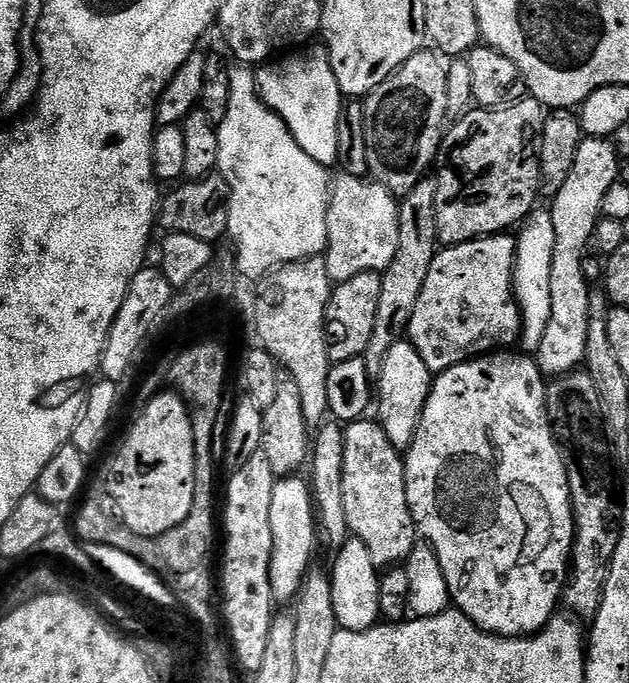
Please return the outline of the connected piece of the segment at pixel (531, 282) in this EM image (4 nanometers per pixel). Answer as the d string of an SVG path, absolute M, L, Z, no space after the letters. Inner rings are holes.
M537 206L519 225L516 236L516 264L512 268L512 286L520 304L524 323L520 330L519 347L535 354L550 322L550 262L554 262L554 218L547 207Z

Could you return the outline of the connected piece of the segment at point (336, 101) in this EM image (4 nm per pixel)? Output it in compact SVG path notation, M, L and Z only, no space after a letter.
M320 44L313 46L259 65L255 71L256 88L263 103L287 124L298 146L320 165L332 168L339 163L338 118L344 109L344 95L330 66L327 49Z

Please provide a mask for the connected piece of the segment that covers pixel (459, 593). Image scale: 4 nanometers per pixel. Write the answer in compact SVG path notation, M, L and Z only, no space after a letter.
M497 350L491 354L478 356L446 369L433 379L432 389L426 398L426 406L422 410L422 422L418 422L414 442L404 456L404 477L406 498L410 514L416 523L417 533L432 547L434 554L438 554L438 562L446 578L451 603L482 631L495 636L518 637L531 636L542 631L552 621L552 617L557 615L564 585L570 575L576 520L572 517L572 499L566 478L566 466L562 462L562 454L552 436L552 427L548 421L544 393L546 377L531 355L515 356L514 353L512 350Z

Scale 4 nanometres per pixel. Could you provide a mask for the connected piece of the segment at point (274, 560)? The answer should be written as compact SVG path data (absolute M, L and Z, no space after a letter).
M293 474L277 479L270 501L270 534L274 534L270 558L270 586L273 601L295 601L305 576L313 567L312 551L318 544L318 517L312 503L312 489L307 479Z

